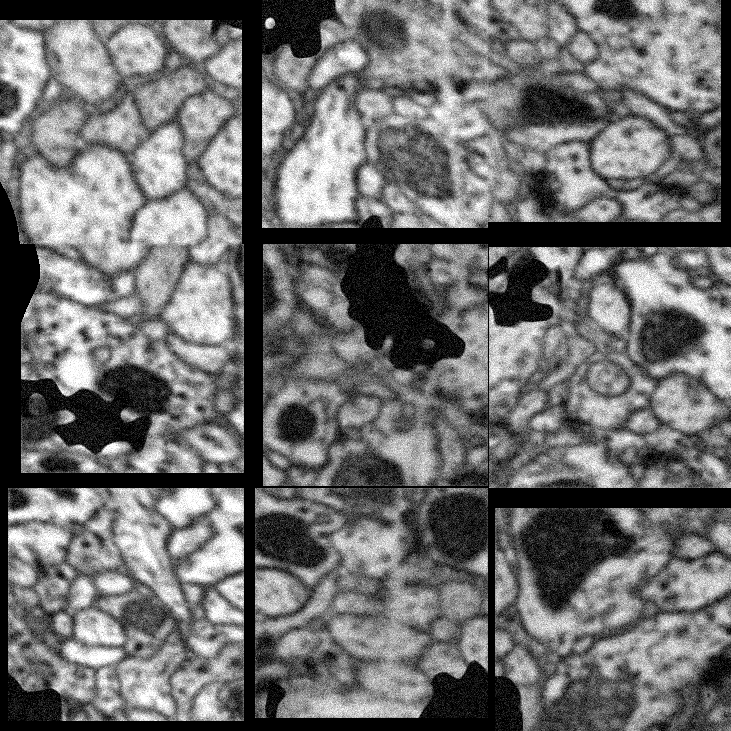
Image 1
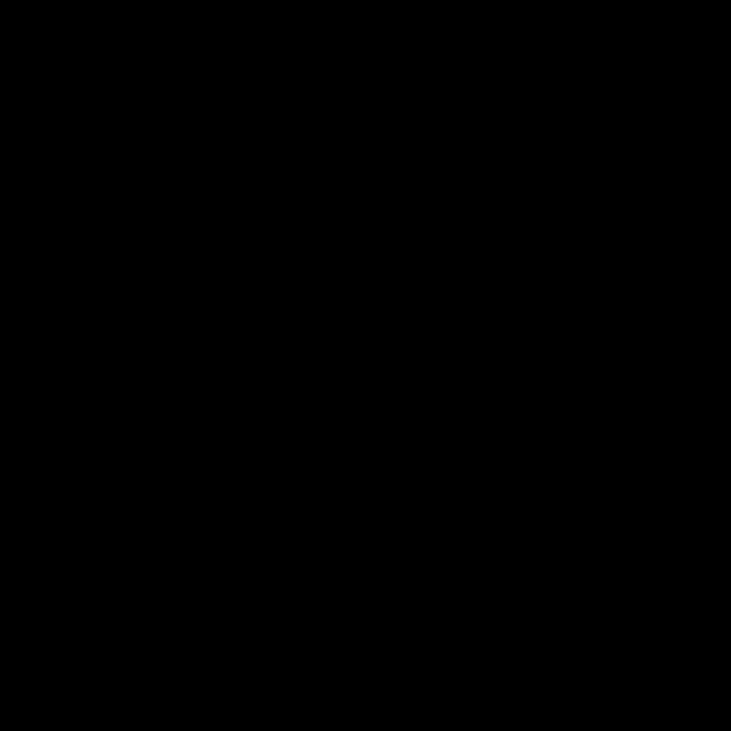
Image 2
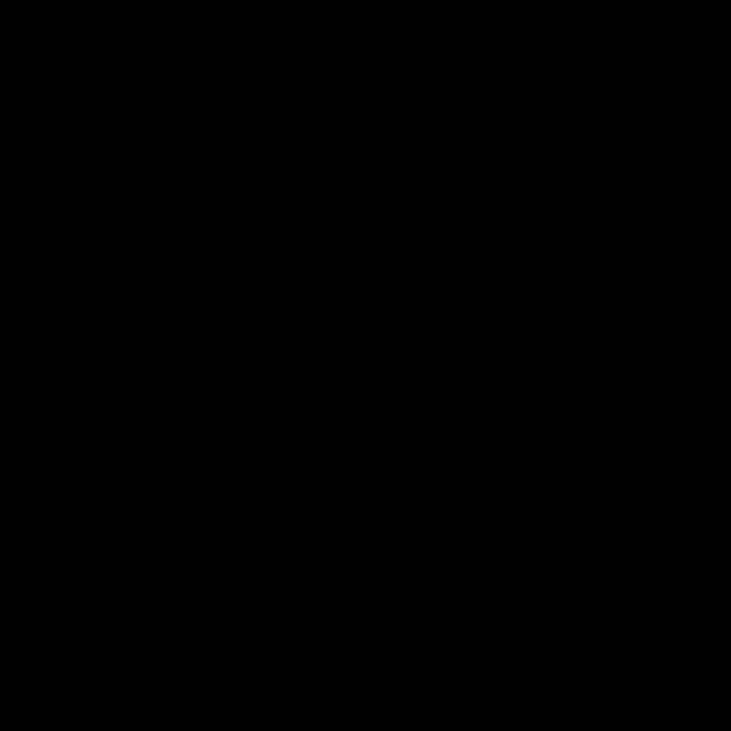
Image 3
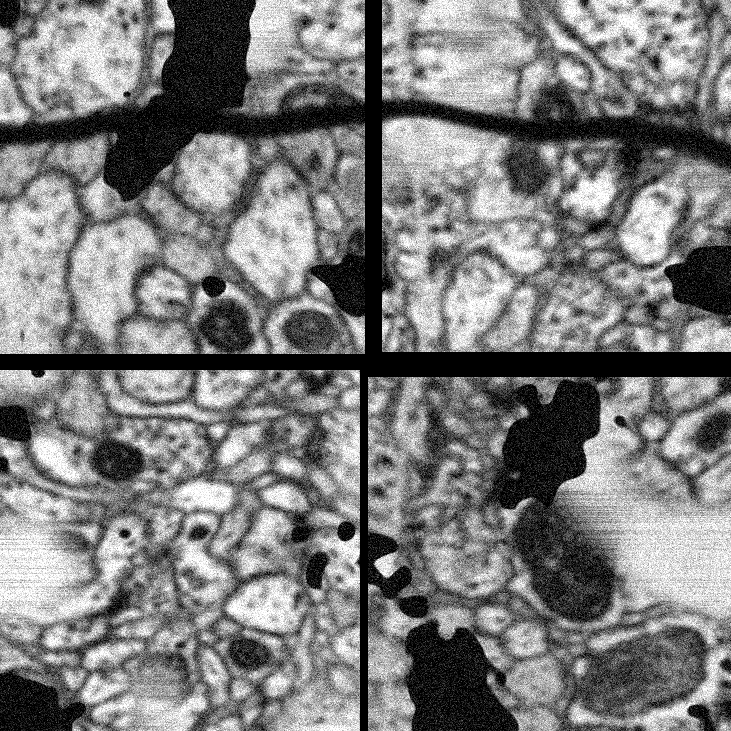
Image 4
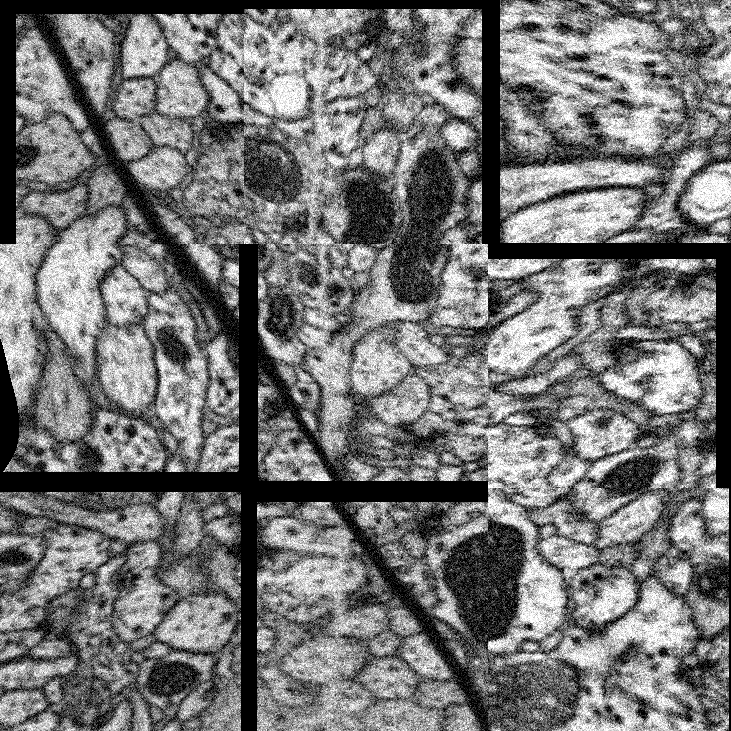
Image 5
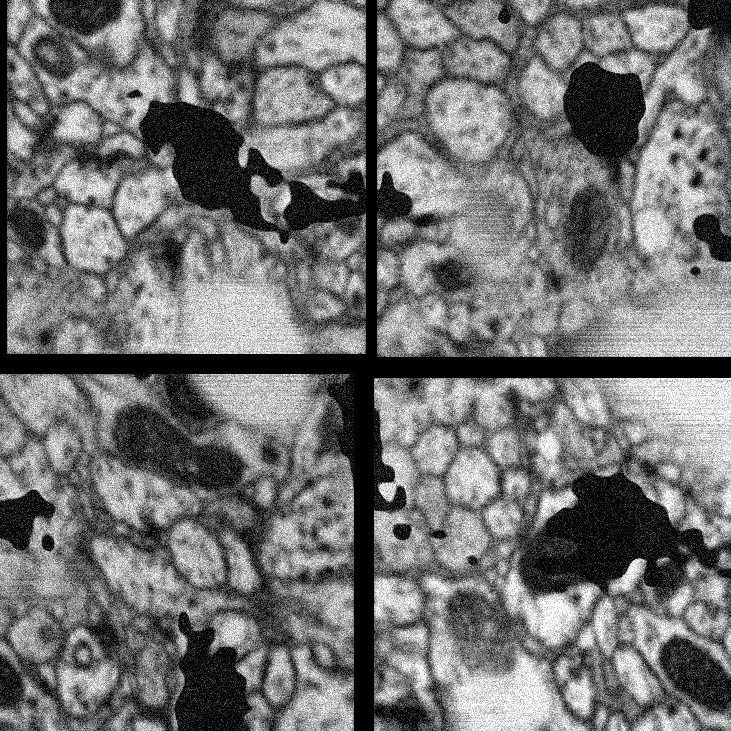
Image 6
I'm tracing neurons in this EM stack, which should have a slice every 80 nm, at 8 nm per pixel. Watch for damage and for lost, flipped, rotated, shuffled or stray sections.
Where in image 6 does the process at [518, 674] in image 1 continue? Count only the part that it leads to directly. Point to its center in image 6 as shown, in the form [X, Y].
[504, 520]

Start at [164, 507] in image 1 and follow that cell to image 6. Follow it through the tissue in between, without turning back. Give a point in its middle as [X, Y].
[88, 180]

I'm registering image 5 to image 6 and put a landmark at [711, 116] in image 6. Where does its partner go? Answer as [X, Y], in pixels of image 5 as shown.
[228, 24]

